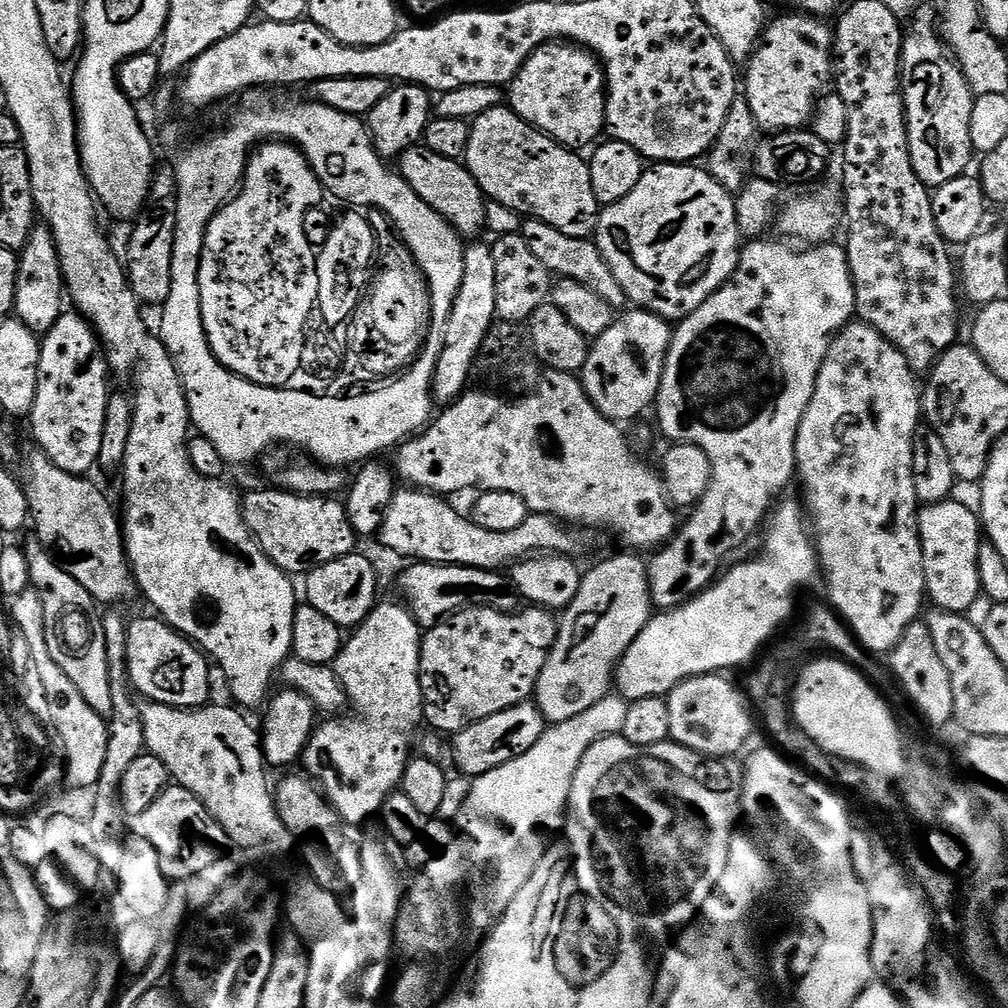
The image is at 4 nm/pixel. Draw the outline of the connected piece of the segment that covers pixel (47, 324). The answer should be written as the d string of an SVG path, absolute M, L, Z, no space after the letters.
M37 226L32 229L26 247L21 249L18 256L13 313L31 332L43 334L49 332L65 311L66 289L58 246L47 227Z

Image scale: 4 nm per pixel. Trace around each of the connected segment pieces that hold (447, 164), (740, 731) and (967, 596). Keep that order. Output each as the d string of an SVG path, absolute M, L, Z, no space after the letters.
M417 146L407 148L398 157L399 164L399 175L411 186L414 194L418 194L418 198L426 202L426 206L433 208L461 237L476 238L480 231L485 231L488 209L485 194L461 161L442 158L442 154L434 154L434 150L427 146Z
M720 674L691 676L668 691L666 699L670 710L670 737L675 743L709 758L732 758L740 754L736 752L743 750L752 732L753 713L741 689L739 692L724 678Z
M956 498L937 504L925 504L919 509L920 541L924 551L924 586L926 596L942 612L971 613L976 599L981 599L978 578L978 550L982 543L982 521Z

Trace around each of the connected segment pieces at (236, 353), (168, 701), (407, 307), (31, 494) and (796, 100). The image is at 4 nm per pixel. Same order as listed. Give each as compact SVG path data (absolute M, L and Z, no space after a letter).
M272 142L276 144L261 143L248 157L248 166L244 169L244 178L238 191L217 212L214 219L208 224L208 233L204 239L202 262L200 263L200 301L202 302L202 322L208 335L208 345L224 368L230 369L236 376L252 384L264 387L285 387L296 377L299 357L304 349L306 337L303 336L304 327L308 324L308 315L313 314L317 307L318 270L316 269L317 253L312 252L312 244L308 241L308 232L304 229L304 215L320 200L322 185L316 172L308 165L304 153L291 142Z
M163 619L136 620L128 624L126 634L126 662L128 663L128 679L131 687L144 695L145 701L154 704L165 704L175 708L202 708L209 703L208 695L212 692L212 676L208 673L210 660L197 645L187 636L176 631Z
M392 236L382 240L382 267L388 268L388 272L380 276L372 298L360 302L359 317L352 330L352 348L360 352L360 360L364 360L372 372L388 372L388 368L407 369L421 351L420 331L430 324L432 314L432 299L424 272L407 244Z
M32 450L22 460L24 476L22 487L28 499L30 520L36 523L39 543L45 549L54 550L64 568L92 595L97 605L120 604L137 595L136 577L124 551L124 529L121 517L112 509L108 496L96 484L84 476L75 476L66 470L58 470L45 452Z
M807 14L780 16L769 23L762 33L763 43L748 57L748 73L742 76L742 96L748 100L750 111L756 119L757 129L775 133L777 130L803 129L811 121L816 105L832 80L833 29L824 25L823 19Z

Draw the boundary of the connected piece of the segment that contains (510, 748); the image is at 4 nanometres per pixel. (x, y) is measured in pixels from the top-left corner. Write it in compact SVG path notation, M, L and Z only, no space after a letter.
M535 703L515 704L490 718L482 718L455 733L450 740L450 760L456 763L455 770L468 778L475 778L521 756L537 738L544 733L546 721Z

